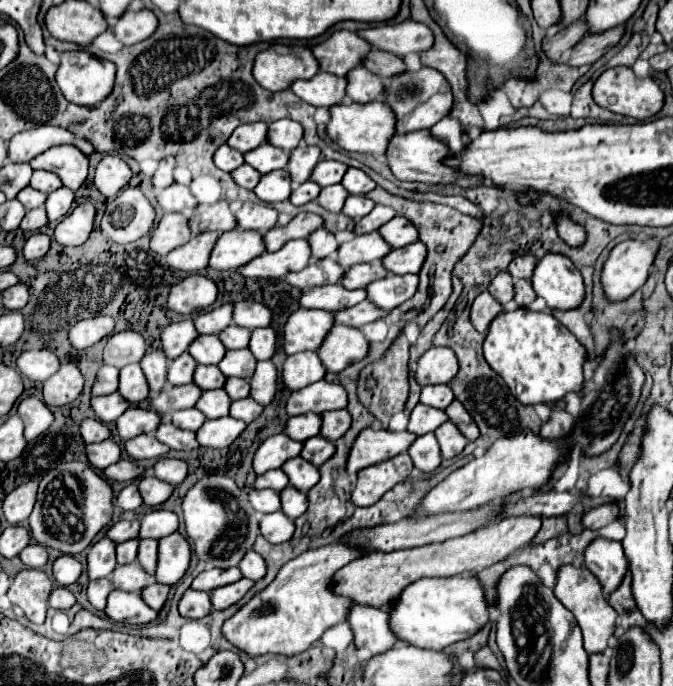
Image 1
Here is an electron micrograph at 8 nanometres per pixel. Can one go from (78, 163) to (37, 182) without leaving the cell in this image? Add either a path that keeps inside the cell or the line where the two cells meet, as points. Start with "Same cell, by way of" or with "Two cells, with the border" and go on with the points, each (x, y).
Two cells, with the border (33, 171), (45, 170), (48, 172), (53, 172), (54, 174), (57, 174), (60, 177), (60, 180), (62, 181), (63, 185)

